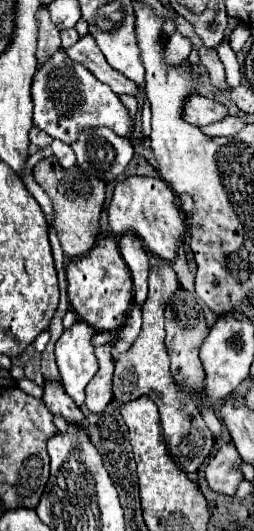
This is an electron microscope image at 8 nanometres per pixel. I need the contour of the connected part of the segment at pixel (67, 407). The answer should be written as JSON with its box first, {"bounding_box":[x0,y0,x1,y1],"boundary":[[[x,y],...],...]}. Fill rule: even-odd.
{"bounding_box":[42,382,84,428],"boundary":[[[46,382],[42,400],[44,400],[44,404],[48,406],[48,410],[50,410],[52,414],[58,414],[58,416],[62,416],[66,422],[76,424],[76,426],[82,428],[84,414],[82,414],[82,410],[74,404],[74,400],[64,392],[64,388],[62,388],[60,384]]]}

